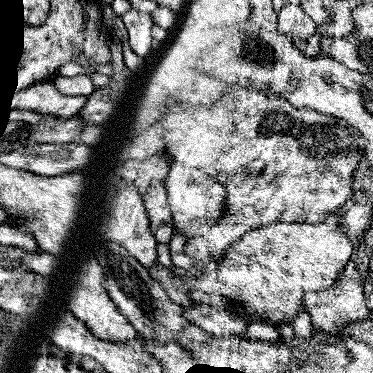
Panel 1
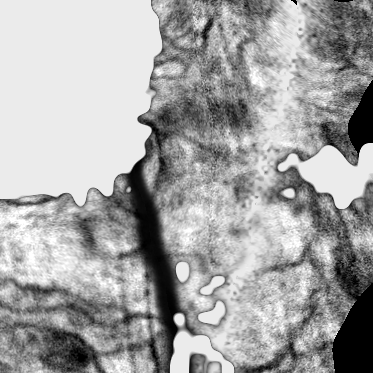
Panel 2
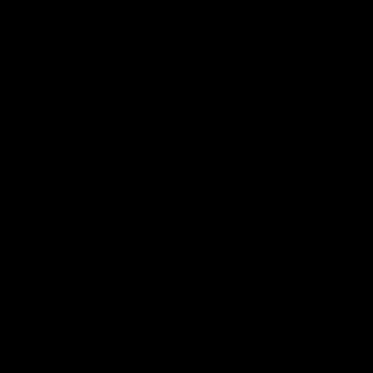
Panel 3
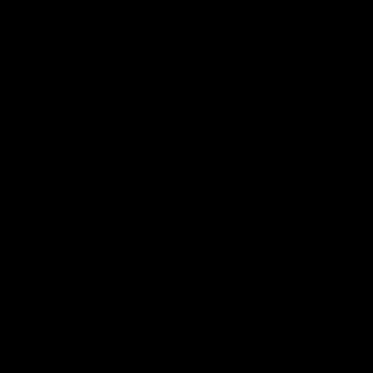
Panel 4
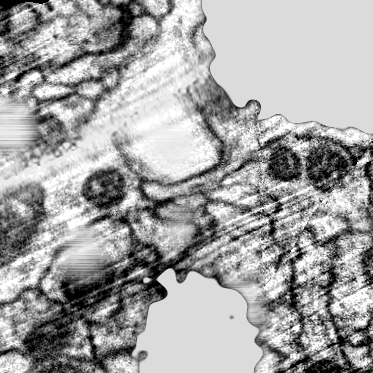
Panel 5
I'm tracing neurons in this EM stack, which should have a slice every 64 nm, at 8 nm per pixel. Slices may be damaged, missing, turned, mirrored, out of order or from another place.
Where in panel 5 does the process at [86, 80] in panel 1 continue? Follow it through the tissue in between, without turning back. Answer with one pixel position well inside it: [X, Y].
[47, 92]

